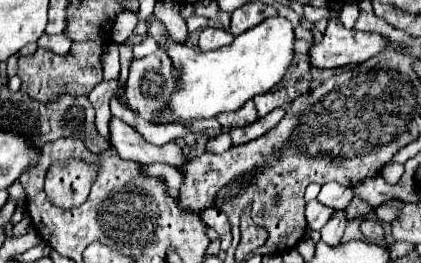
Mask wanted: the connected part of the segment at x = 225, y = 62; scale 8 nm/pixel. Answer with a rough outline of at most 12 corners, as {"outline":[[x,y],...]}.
{"outline":[[269,17],[207,53],[167,39],[171,115],[243,107],[281,83],[297,37]]}

